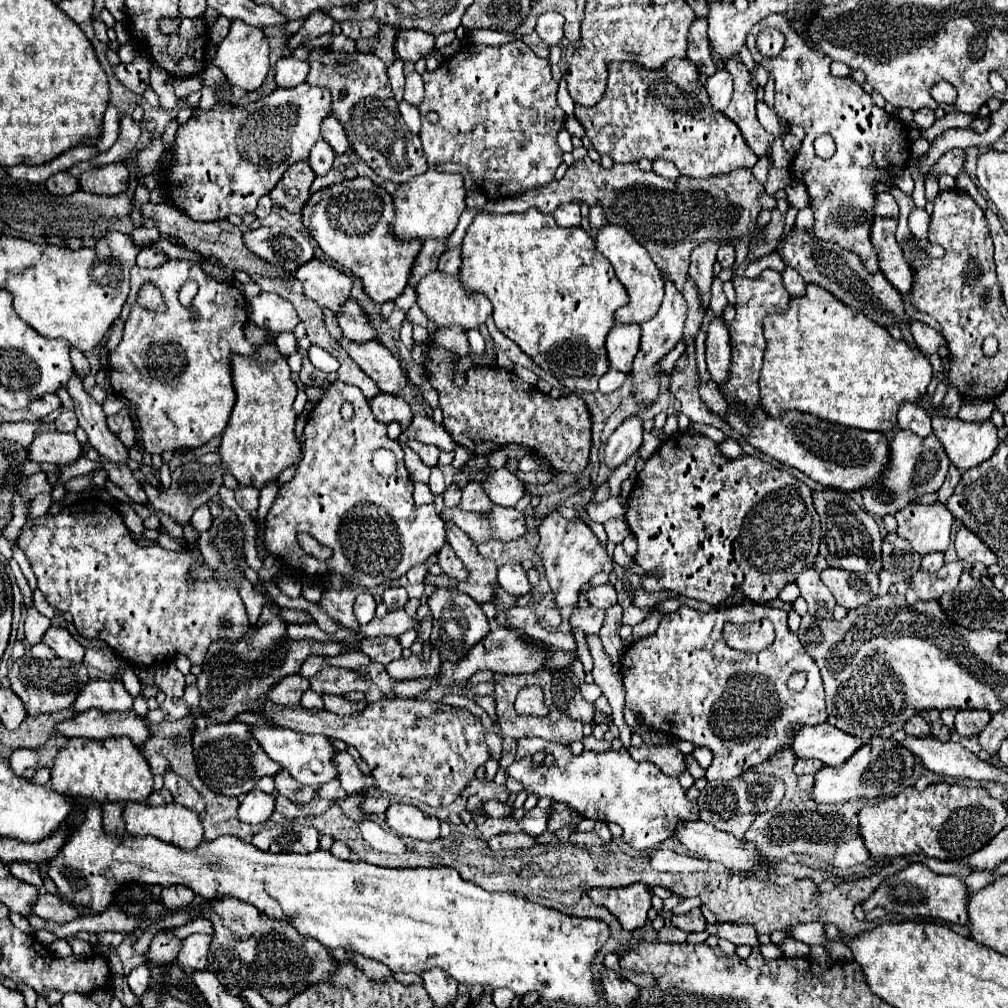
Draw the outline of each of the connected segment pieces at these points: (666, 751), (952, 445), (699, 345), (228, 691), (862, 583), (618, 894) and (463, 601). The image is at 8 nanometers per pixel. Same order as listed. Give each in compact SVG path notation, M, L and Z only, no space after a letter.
M641 744L639 748L629 748L629 754L637 760L649 760L653 762L661 772L669 774L669 776L681 776L687 770L685 764L685 754L681 754L673 744L665 744L665 746L647 746Z
M943 372L939 374L939 383L935 390L935 394L923 394L917 404L927 404L931 406L931 422L933 422L933 432L937 434L939 442L943 444L951 464L955 464L959 470L969 470L973 466L979 466L981 462L989 460L993 456L993 452L999 446L999 438L997 438L997 426L991 420L983 420L983 422L961 422L959 418L947 418L943 414L943 398L946 394L946 386L944 383L945 376Z
M701 327L695 337L696 362L699 375L701 379L706 383L711 379L711 376L707 370L707 365L705 361L705 340L706 330Z
M265 606L259 616L259 626L253 626L243 640L217 640L207 650L203 672L197 678L201 690L201 704L205 716L215 722L231 722L239 712L247 710L249 700L263 700L265 692L285 676L299 674L301 664L309 654L319 654L315 640L291 640L285 622L275 608Z
M827 568L821 572L821 580L835 596L837 604L851 610L877 596L879 576L875 572L847 572L839 568Z
M631 884L625 888L593 888L587 892L587 896L605 908L609 908L611 914L615 914L625 930L637 930L647 920L647 910L651 908L651 890L645 884Z
M437 588L429 596L427 604L429 604L433 618L435 618L433 620L433 632L431 632L431 646L439 650L441 660L455 664L455 660L461 660L463 656L467 656L467 652L479 640L483 640L483 636L487 636L487 632L489 632L487 616L481 612L479 604L463 592L457 592L451 588Z

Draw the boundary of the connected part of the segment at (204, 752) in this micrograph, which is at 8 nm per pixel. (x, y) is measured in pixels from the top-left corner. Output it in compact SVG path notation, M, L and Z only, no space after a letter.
M209 724L205 730L195 730L193 748L201 780L213 792L219 792L223 796L241 798L257 786L257 780L261 776L273 776L281 770L281 764L275 764L255 742L247 724Z

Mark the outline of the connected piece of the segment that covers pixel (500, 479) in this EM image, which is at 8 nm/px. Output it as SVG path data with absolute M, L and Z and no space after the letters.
M507 468L485 470L485 480L481 480L485 494L499 506L515 506L517 500L523 496L523 482L517 480Z

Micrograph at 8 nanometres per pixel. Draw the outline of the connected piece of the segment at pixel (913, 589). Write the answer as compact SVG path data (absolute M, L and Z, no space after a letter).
M949 562L943 564L939 572L925 574L925 572L915 572L911 576L911 586L905 594L907 602L917 602L917 600L939 600L945 592L951 592L959 576L963 572L961 562Z

